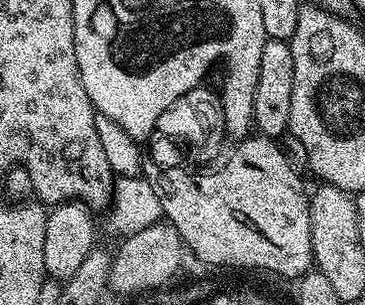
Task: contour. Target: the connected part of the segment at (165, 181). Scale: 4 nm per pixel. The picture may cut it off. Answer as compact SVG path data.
M249 136L235 145L236 151L228 159L223 159L221 170L193 172L178 166L159 166L148 160L143 163L142 176L150 188L154 188L158 201L162 203L164 218L169 226L176 229L191 257L193 254L208 266L257 266L260 270L299 280L314 266L310 244L309 191L304 191L304 182L292 167L291 160L280 151L279 141Z

